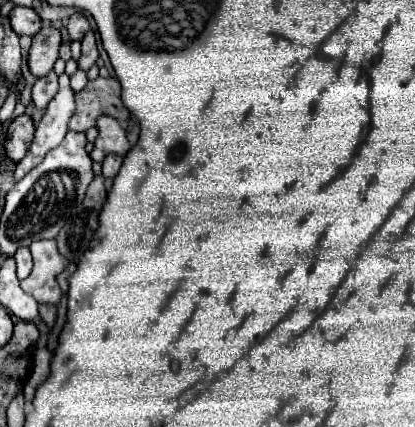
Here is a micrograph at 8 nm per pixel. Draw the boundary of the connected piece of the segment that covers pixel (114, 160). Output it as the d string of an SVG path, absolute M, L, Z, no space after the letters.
M109 154L109 156L103 160L103 178L115 178L115 174L117 174L119 168L121 168L121 162L123 162L121 156Z

